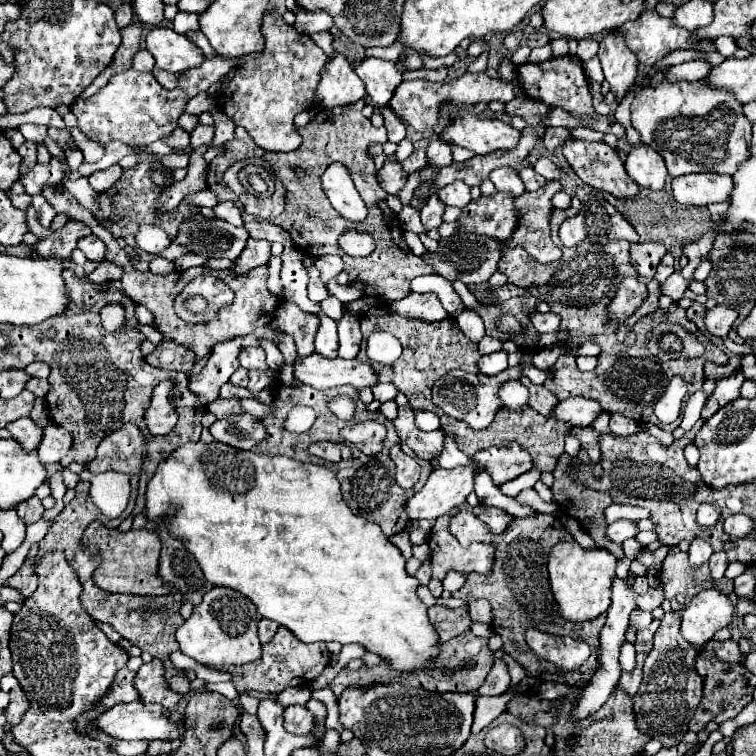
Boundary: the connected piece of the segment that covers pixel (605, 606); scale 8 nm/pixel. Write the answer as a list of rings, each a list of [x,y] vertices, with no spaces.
[[[559,542],[549,552],[551,592],[557,600],[561,618],[569,622],[587,622],[609,610],[611,582],[617,558],[607,550],[583,550],[577,542]]]

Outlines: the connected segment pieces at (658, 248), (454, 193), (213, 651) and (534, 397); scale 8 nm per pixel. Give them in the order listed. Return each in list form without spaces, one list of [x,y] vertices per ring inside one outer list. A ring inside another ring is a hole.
[[[639,242],[631,244],[631,264],[635,266],[637,274],[645,280],[651,280],[655,276],[655,270],[665,256],[667,248],[657,242]]]
[[[453,182],[445,188],[441,188],[441,192],[437,192],[437,196],[445,206],[457,206],[457,208],[467,206],[469,200],[471,200],[469,186],[463,184],[463,182]]]
[[[213,588],[203,598],[193,616],[177,628],[179,650],[195,662],[211,668],[243,666],[261,658],[261,644],[257,638],[257,608],[255,604],[229,588]]]
[[[521,378],[521,382],[529,388],[529,406],[535,410],[535,412],[539,412],[539,414],[543,414],[543,416],[551,416],[551,410],[555,408],[555,404],[559,402],[549,390],[545,390],[543,386],[537,386],[537,384],[533,384],[529,378]]]

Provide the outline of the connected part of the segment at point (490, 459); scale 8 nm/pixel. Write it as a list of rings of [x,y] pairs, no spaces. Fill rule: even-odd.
[[[509,444],[505,448],[491,446],[473,454],[473,460],[489,472],[495,486],[501,486],[503,482],[517,478],[533,466],[529,452],[517,444]]]

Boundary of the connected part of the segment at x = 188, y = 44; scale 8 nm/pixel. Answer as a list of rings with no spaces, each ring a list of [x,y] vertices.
[[[153,28],[147,34],[147,50],[155,58],[155,68],[167,72],[185,72],[189,68],[201,66],[205,54],[199,46],[195,46],[187,36],[177,34],[171,28]]]

